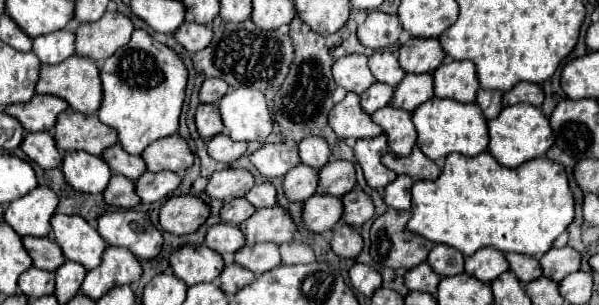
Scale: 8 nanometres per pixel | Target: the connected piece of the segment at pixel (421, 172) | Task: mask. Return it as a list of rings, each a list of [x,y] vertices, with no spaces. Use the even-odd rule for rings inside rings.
[[[417,145],[413,147],[413,153],[407,157],[397,157],[395,153],[389,151],[383,155],[381,161],[385,167],[393,169],[397,175],[405,173],[405,175],[411,175],[415,181],[417,179],[435,179],[441,173],[441,167],[435,161],[431,161],[425,153],[421,153],[417,149]]]

